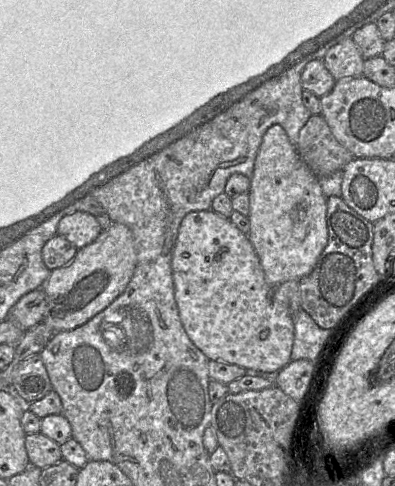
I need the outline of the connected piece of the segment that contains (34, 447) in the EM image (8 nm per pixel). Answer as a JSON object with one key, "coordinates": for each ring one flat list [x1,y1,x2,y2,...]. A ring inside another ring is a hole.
{"coordinates":[[40,432,26,434,25,448,30,466,44,469,62,460,60,445]]}

